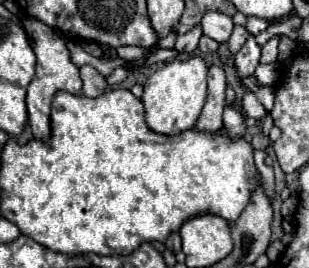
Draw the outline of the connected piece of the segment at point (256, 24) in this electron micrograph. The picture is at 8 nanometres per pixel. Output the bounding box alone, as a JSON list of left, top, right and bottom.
[246,17,270,35]

